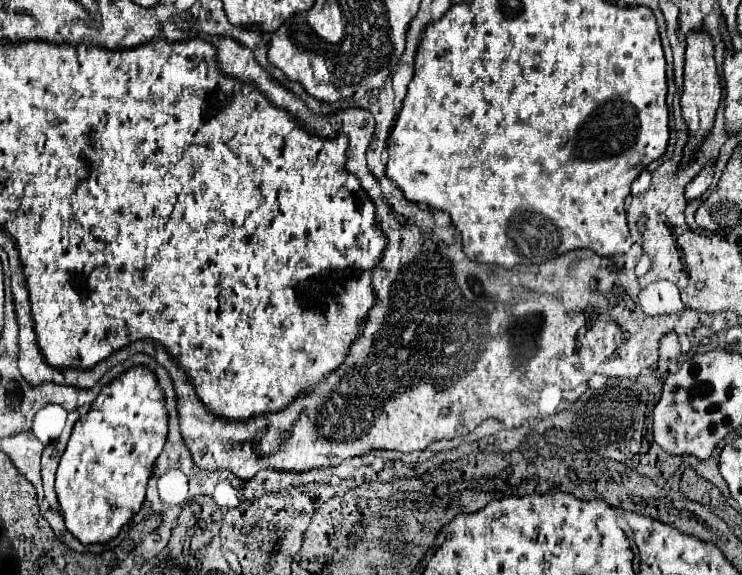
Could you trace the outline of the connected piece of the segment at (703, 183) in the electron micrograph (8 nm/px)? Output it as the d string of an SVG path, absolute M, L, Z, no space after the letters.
M705 166L687 186L685 186L685 200L691 202L691 200L697 200L701 198L707 188L711 186L711 178L713 178L713 166Z

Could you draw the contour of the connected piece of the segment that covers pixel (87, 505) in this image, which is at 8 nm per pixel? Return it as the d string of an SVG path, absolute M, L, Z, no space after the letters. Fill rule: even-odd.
M135 366L109 382L71 432L61 456L55 492L67 530L83 544L113 540L141 510L155 460L167 440L167 408L157 376L147 366Z

